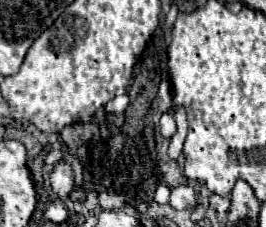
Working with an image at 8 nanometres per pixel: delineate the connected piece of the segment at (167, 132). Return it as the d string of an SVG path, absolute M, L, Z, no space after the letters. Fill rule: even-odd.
M162 114L160 118L160 132L164 138L172 138L176 134L176 122L172 118L172 114Z

